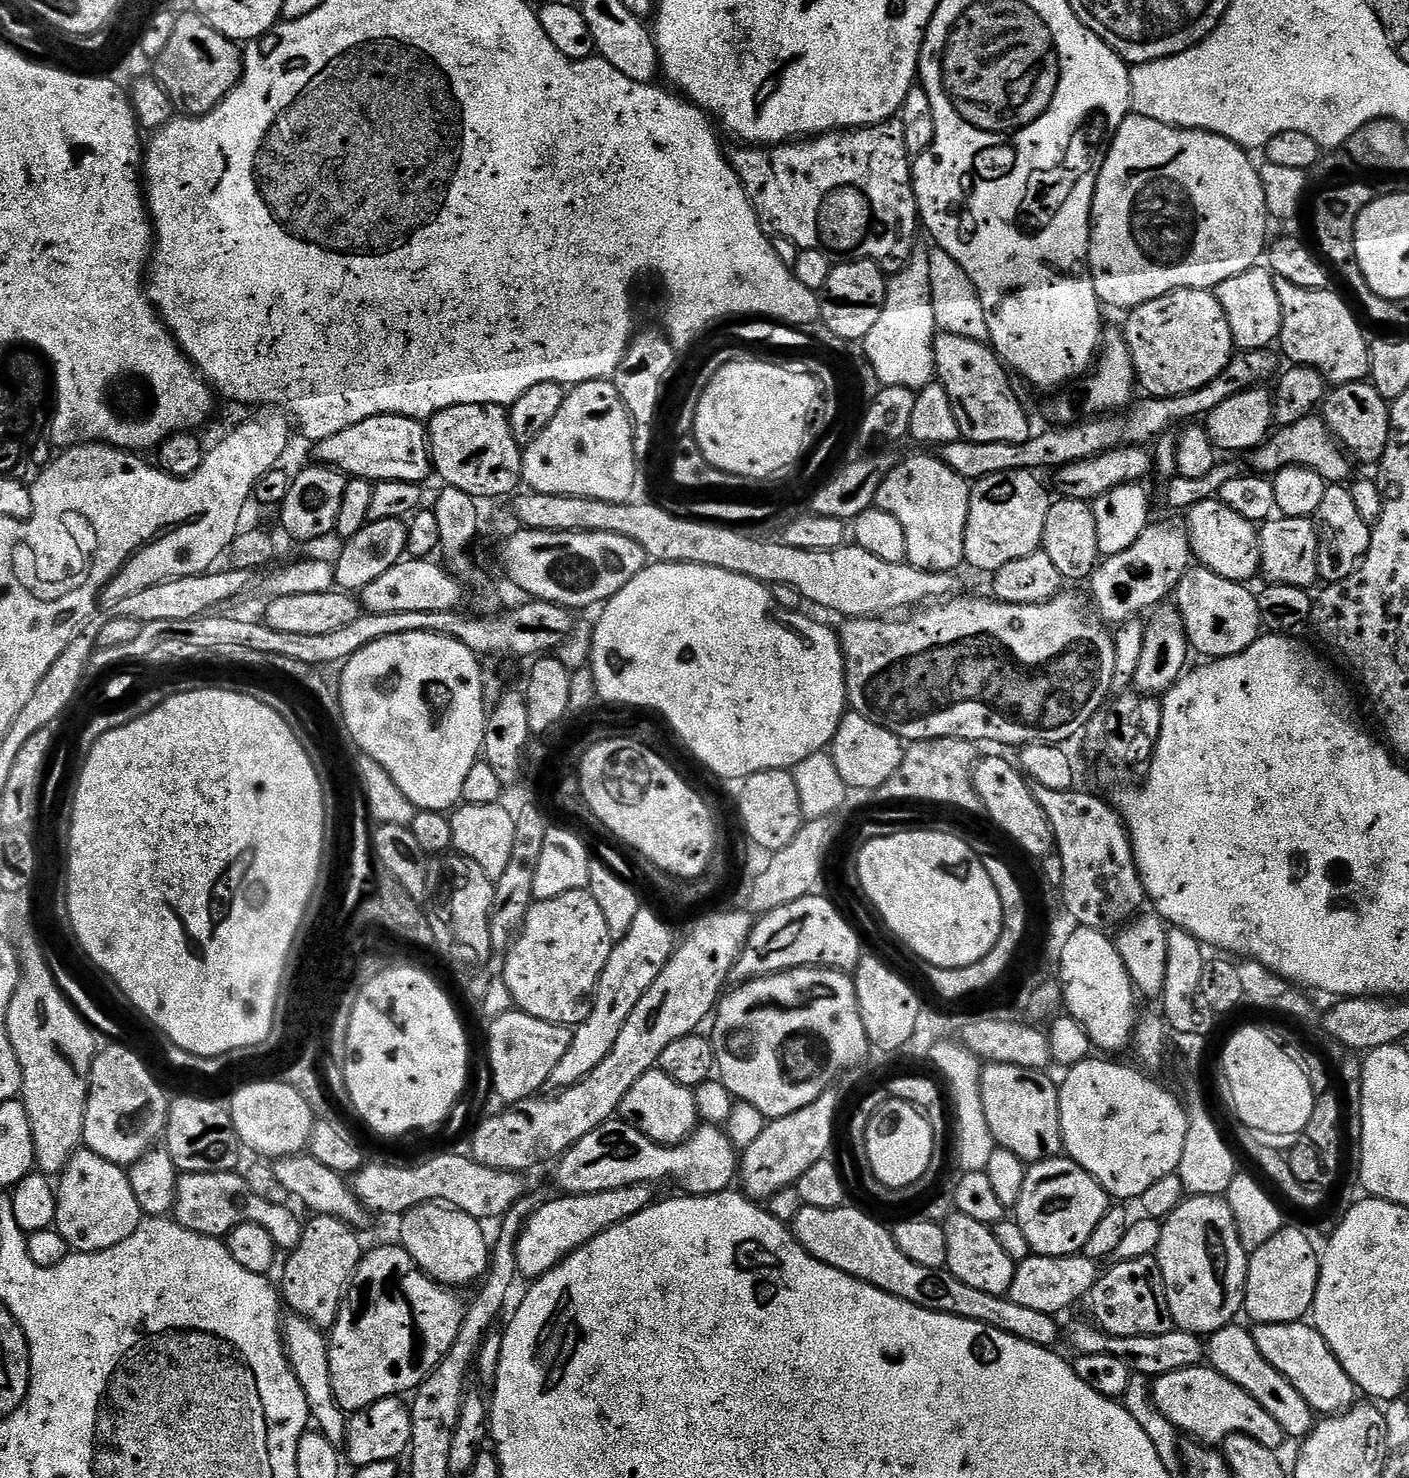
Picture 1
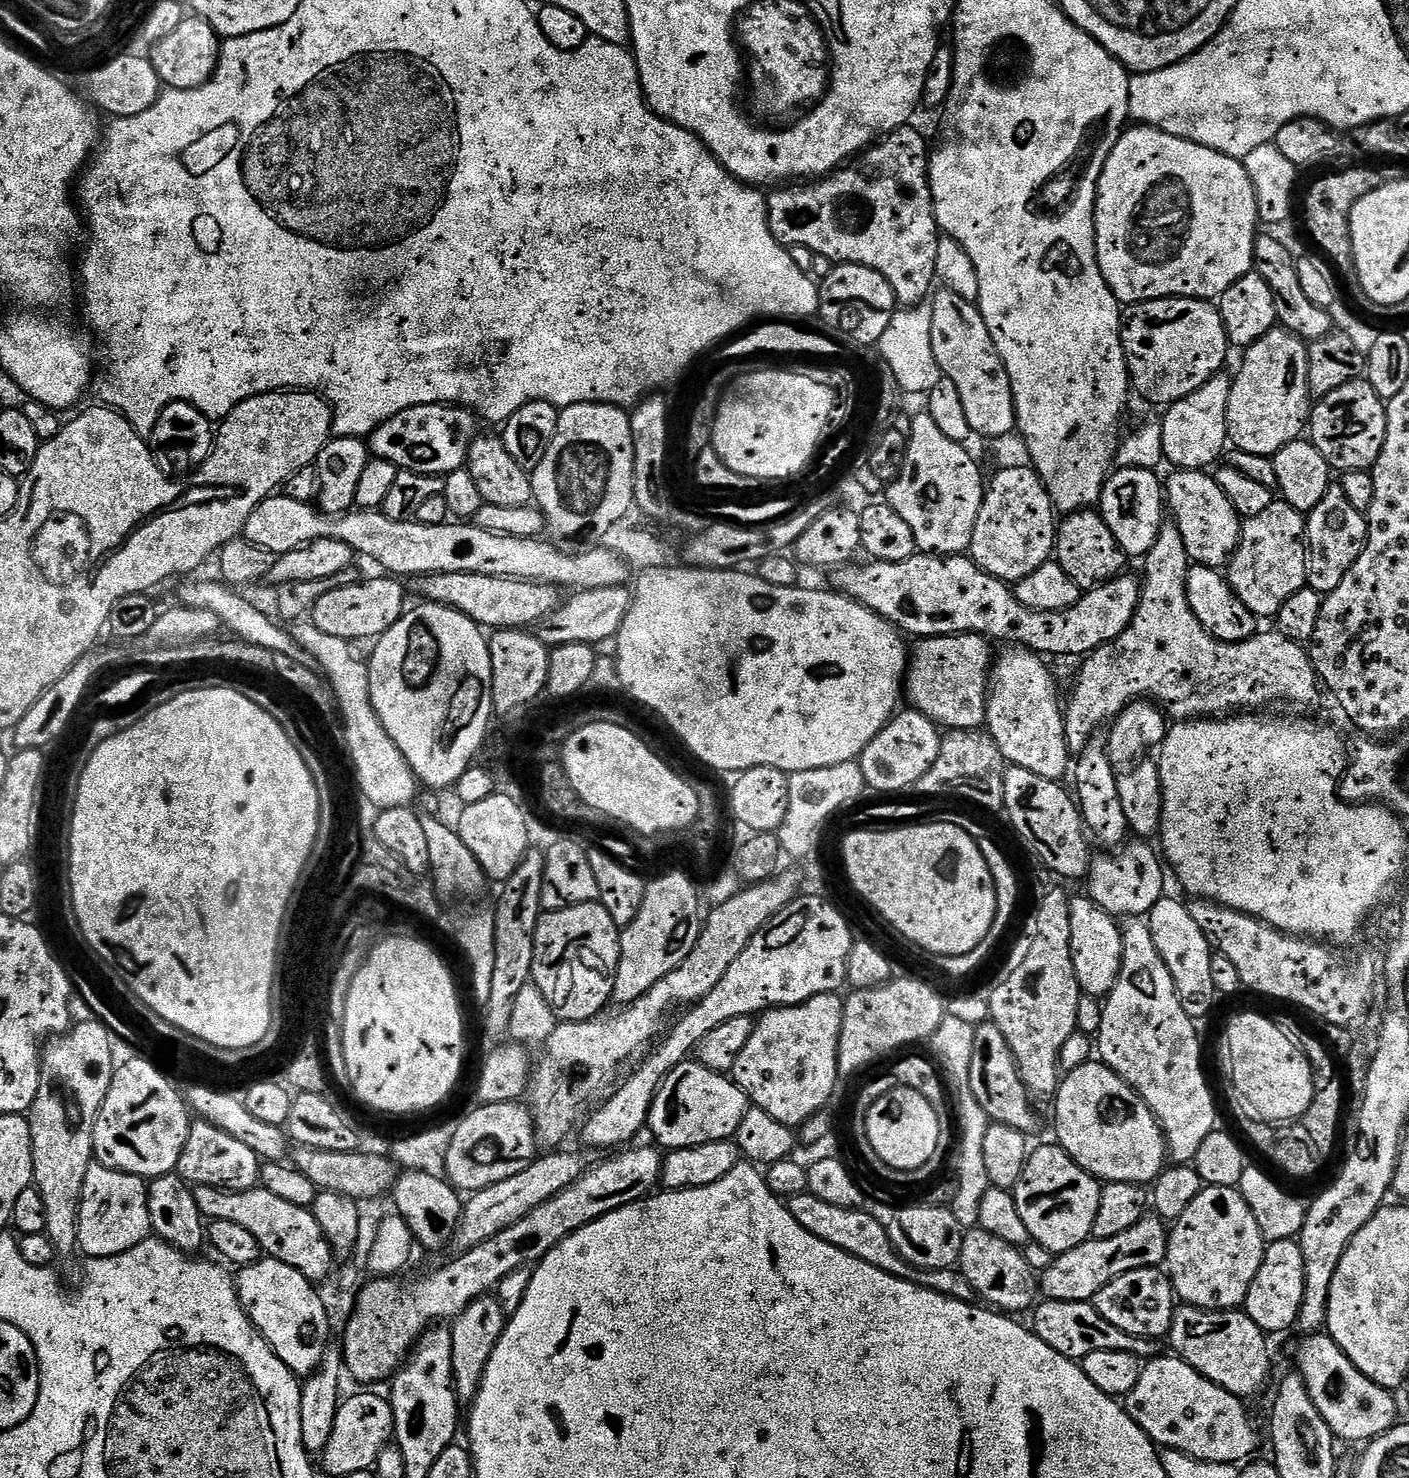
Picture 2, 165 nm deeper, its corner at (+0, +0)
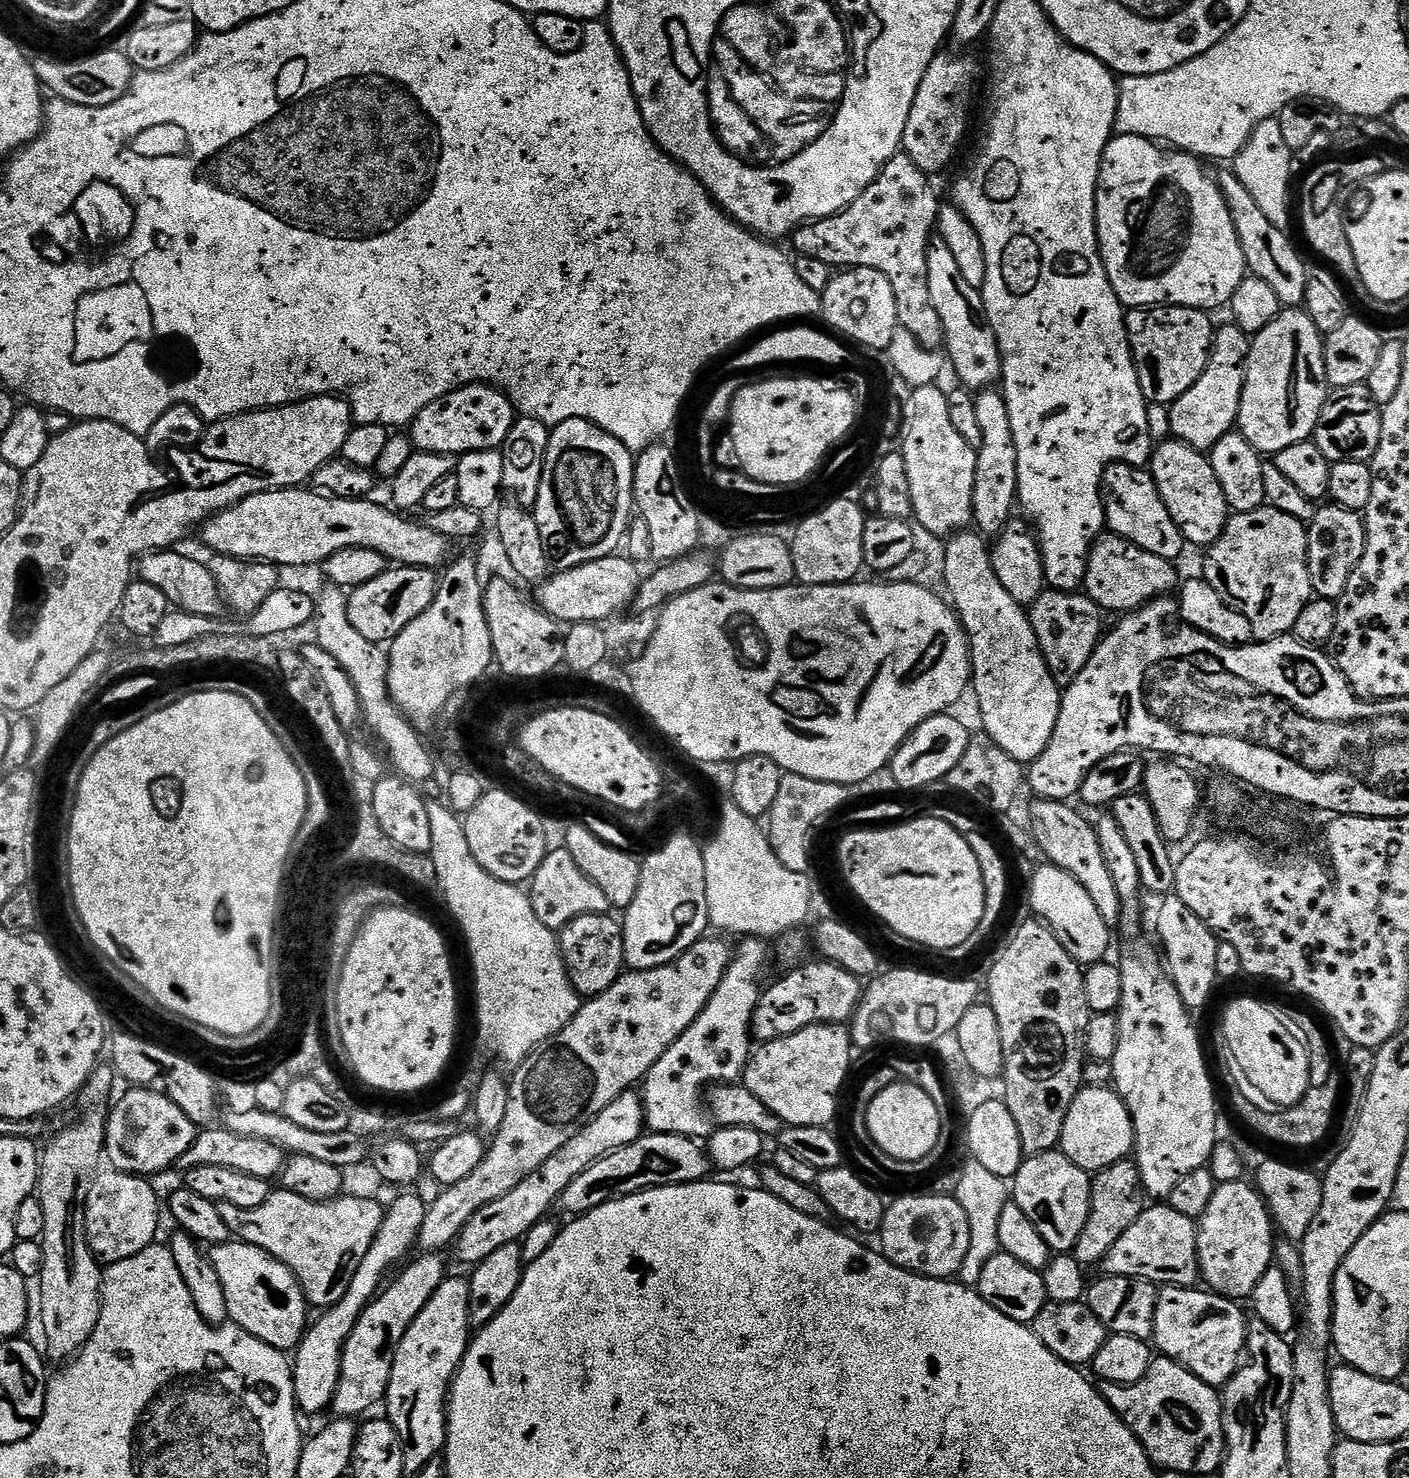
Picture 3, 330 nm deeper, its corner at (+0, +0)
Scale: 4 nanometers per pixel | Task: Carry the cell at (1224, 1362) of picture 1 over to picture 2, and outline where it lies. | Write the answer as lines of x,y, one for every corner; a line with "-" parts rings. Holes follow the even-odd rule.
1177,1307
1172,1313
1171,1351
1201,1372
1210,1382
1241,1398
1256,1396
1272,1372
1268,1357
1269,1337
1243,1310
1205,1310

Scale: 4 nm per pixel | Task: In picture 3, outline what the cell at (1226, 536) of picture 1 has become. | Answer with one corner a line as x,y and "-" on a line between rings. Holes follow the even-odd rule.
1168,438
1165,444
1157,443
1153,447
1150,471
1162,502
1166,502
1166,510
1170,510
1170,518
1174,518
1174,526
1178,526
1185,541
1189,545
1211,546
1222,534
1230,515
1226,494
1218,486
1211,459
1201,449

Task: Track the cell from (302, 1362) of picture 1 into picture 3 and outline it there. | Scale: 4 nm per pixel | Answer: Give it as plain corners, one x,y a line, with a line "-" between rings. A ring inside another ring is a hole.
243,1242
215,1245
210,1259
226,1290
228,1320
280,1352
297,1349
310,1324
310,1305
296,1275
266,1250

